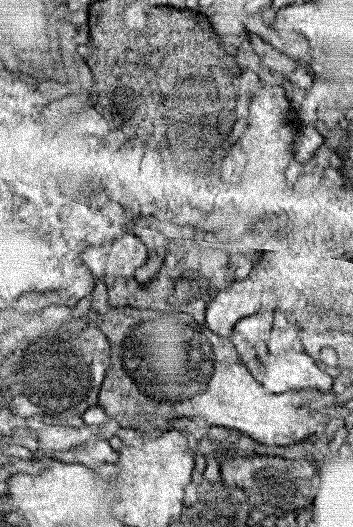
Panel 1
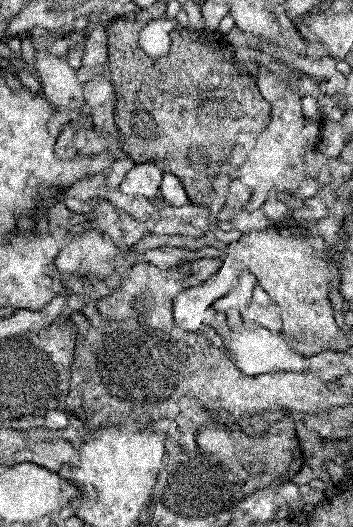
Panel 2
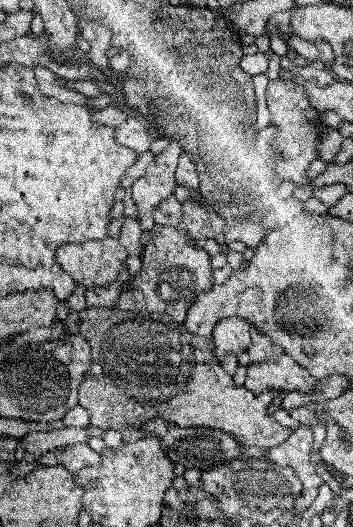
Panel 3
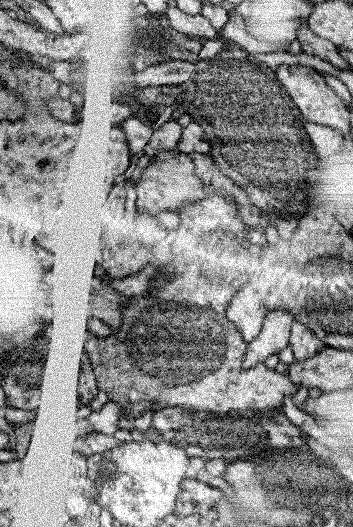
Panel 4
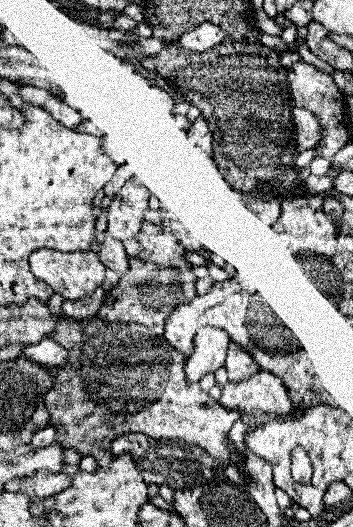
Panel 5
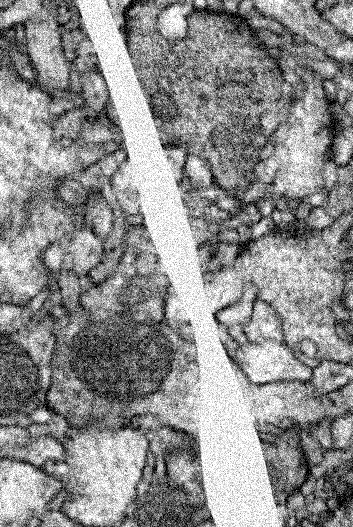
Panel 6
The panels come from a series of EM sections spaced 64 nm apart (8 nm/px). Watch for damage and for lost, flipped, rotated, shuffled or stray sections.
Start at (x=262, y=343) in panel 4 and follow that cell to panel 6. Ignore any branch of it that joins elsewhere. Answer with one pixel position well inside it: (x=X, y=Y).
(x=239, y=315)

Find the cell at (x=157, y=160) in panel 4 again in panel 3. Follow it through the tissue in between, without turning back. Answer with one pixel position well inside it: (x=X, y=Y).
(x=158, y=182)

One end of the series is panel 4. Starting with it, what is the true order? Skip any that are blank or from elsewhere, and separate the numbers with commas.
4, 5, 3, 1, 6, 2

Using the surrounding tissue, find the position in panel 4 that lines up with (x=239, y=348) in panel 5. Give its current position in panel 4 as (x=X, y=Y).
(x=304, y=325)

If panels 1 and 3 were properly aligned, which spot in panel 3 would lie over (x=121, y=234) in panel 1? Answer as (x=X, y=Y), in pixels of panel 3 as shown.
(x=101, y=235)

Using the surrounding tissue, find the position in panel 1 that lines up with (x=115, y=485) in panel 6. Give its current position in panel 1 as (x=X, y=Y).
(x=160, y=486)

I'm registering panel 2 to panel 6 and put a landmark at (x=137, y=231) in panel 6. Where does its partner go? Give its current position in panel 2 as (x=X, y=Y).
(x=148, y=238)

